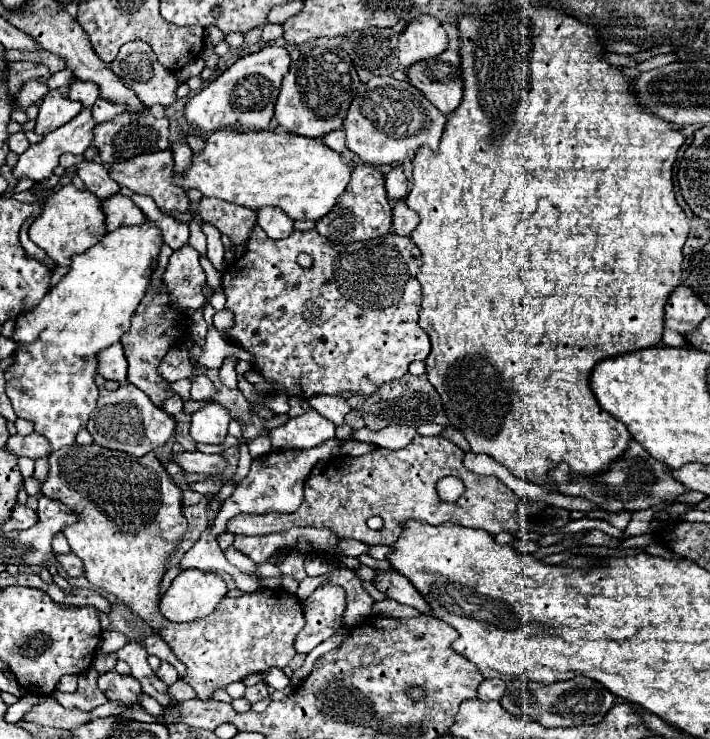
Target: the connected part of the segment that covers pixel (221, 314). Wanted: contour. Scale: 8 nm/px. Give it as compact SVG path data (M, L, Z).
M225 308L219 310L219 312L215 312L215 316L213 316L213 326L217 328L217 332L219 332L227 342L231 342L229 336L227 336L227 330L233 326L233 314L229 314Z

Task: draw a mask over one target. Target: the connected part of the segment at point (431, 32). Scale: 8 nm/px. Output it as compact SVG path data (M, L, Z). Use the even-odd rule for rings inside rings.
M421 16L399 34L397 50L399 70L395 70L393 76L397 80L407 80L407 70L413 64L439 56L447 50L447 34L439 20L433 16Z

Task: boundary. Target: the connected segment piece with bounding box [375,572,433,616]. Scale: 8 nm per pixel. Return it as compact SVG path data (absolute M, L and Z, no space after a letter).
M379 572L377 576L377 582L375 586L385 592L389 598L401 602L401 604L407 604L407 606L413 606L417 608L421 614L427 614L427 616L433 616L433 610L429 608L427 600L421 596L421 592L415 592L413 584L401 576L399 572Z

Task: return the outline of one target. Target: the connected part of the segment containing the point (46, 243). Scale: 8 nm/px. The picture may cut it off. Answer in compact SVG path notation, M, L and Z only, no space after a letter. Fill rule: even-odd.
M73 184L61 186L45 204L43 214L31 224L29 238L45 250L45 254L57 266L69 266L73 254L83 254L87 248L95 246L107 234L105 212L101 208L101 200L91 192L81 192Z

